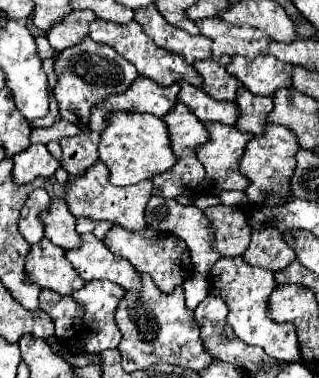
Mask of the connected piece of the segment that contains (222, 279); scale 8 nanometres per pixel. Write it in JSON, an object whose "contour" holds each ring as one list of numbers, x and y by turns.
{"contour":[[221,257,211,269,211,289,217,289,217,295,221,295,221,299,227,303,227,323,241,341,259,345,271,353,271,357,281,361,299,361,301,353,295,327,291,323,277,323,269,315,269,297,273,289,277,289,275,273,271,269,253,267,243,257]]}

